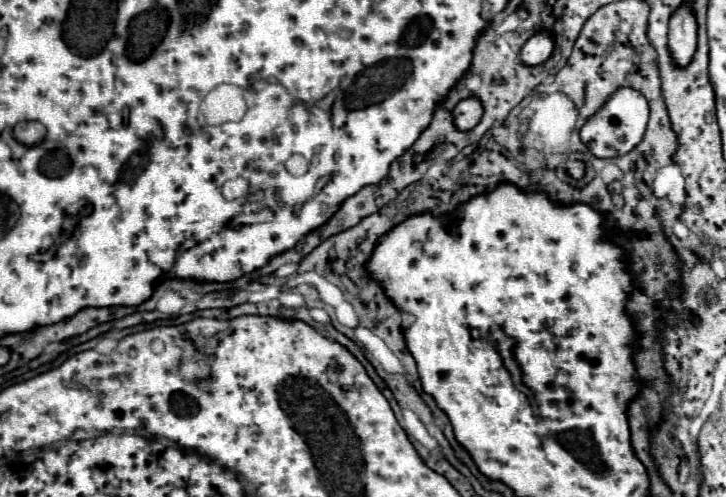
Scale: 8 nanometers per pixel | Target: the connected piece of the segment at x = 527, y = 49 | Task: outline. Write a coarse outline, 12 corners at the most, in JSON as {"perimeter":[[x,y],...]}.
{"perimeter":[[547,30],[533,34],[521,48],[521,62],[543,64],[553,52]]}

